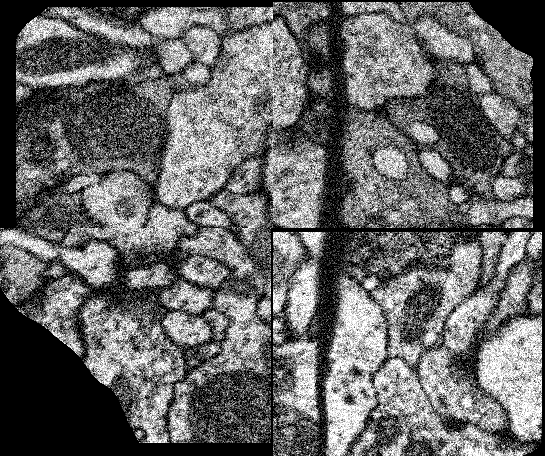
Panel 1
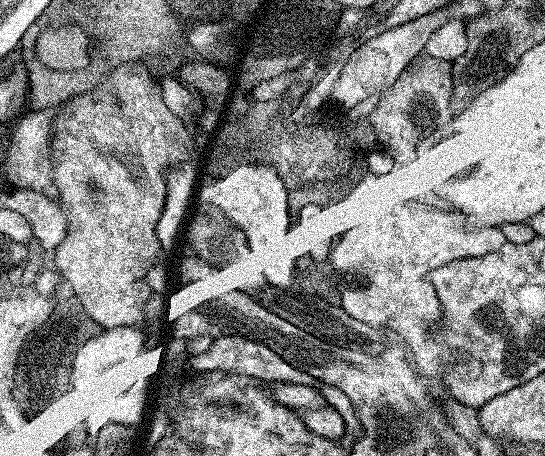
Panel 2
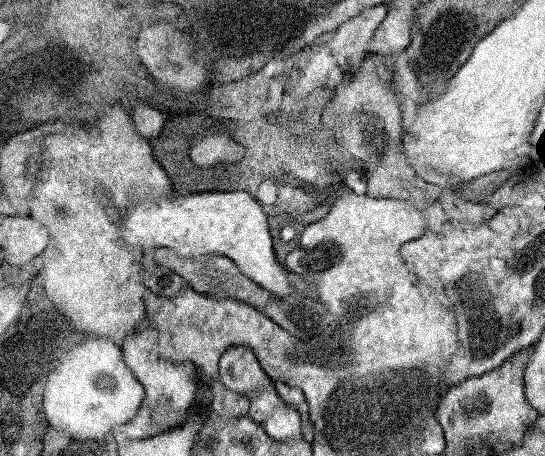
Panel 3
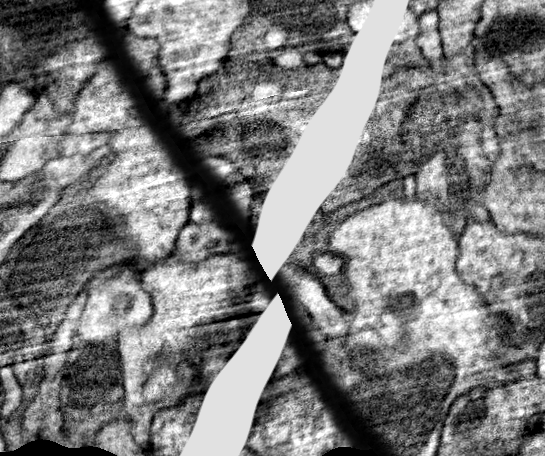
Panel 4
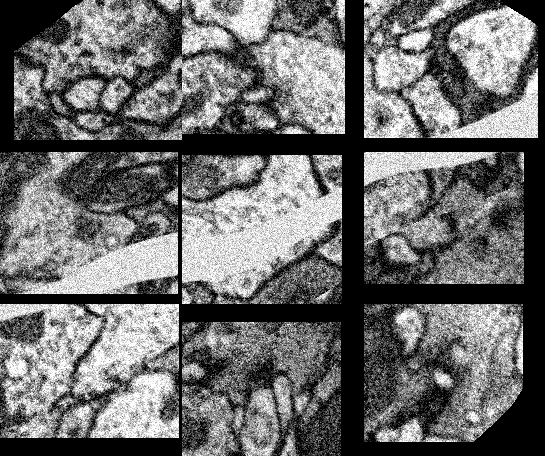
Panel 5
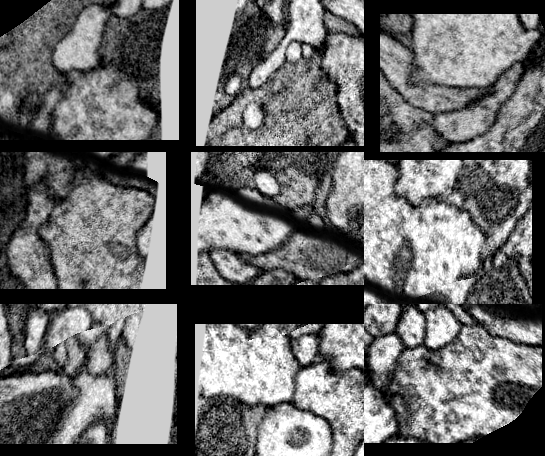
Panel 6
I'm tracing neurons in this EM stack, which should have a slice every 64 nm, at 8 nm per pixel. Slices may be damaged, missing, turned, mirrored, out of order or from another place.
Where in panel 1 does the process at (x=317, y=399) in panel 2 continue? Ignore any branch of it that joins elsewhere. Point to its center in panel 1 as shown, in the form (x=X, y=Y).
(x=194, y=301)

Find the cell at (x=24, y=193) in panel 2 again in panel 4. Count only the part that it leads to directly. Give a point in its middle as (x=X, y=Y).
(x=85, y=142)

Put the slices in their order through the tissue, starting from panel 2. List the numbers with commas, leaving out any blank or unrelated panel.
2, 5, 3, 6, 1, 4

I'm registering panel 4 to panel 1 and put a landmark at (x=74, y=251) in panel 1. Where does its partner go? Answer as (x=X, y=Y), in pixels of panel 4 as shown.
(x=141, y=389)

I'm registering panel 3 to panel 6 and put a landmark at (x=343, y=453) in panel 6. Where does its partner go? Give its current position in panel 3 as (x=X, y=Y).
(x=138, y=430)

